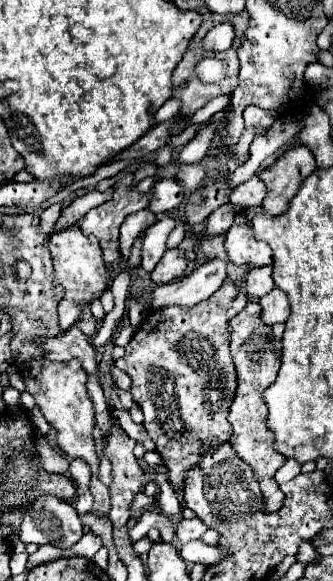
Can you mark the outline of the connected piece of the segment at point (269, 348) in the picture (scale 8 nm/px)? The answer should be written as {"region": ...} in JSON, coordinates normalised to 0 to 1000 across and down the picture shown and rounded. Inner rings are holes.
{"region":[[[742,518],[736,532],[688,552],[694,614],[712,639],[712,676],[688,704],[688,728],[700,735],[688,759],[706,769],[706,780],[760,804],[766,821],[796,852],[796,880],[838,880],[856,852],[826,828],[826,811],[856,797],[856,787],[844,780],[826,780],[826,745],[814,745],[814,738],[796,731],[802,697],[784,676],[832,649],[844,628],[844,590],[814,590],[814,563],[790,559],[778,542],[784,528],[772,525],[772,518]]]}

